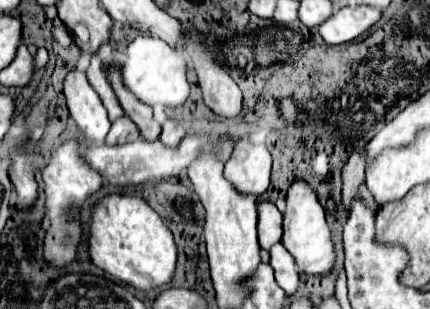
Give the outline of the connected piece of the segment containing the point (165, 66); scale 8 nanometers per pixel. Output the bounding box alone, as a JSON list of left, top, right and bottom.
[120,36,190,106]

